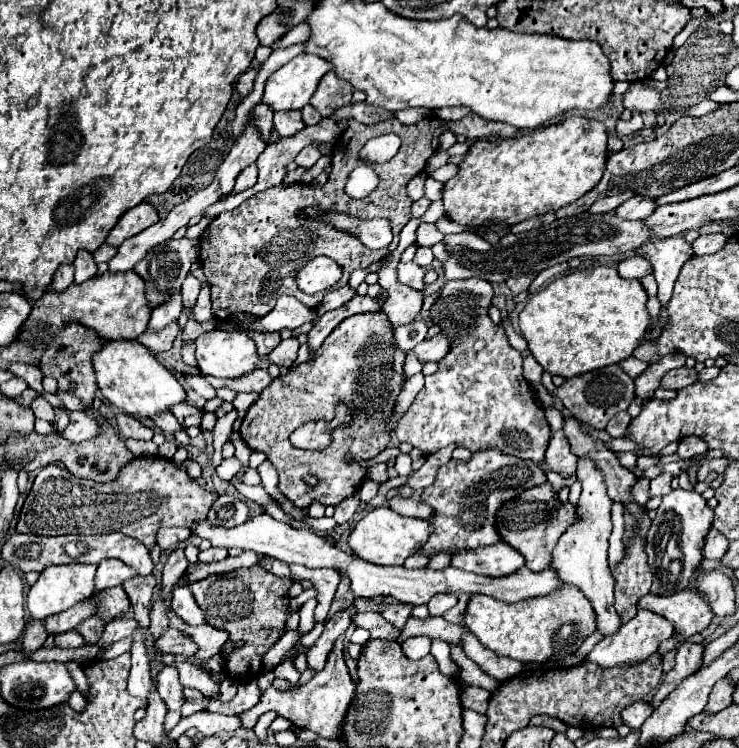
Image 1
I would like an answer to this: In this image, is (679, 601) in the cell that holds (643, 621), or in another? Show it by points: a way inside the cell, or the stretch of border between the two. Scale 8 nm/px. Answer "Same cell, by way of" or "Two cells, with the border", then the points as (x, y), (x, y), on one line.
Two cells, with the border (637, 609), (649, 610), (650, 612), (655, 612), (656, 614), (663, 616), (664, 618), (666, 618), (666, 620), (669, 620), (674, 625), (675, 634)

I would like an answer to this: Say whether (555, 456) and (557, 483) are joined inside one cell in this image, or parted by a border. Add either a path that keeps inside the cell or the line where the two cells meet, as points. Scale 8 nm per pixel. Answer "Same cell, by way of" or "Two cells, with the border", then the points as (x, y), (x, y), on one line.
Two cells, with the border (544, 461), (546, 463), (546, 466), (549, 466), (551, 469), (553, 469), (554, 472), (561, 473), (561, 475), (564, 478), (574, 478)

